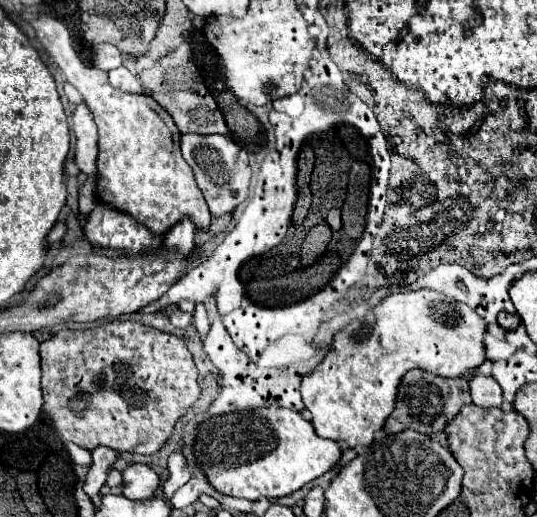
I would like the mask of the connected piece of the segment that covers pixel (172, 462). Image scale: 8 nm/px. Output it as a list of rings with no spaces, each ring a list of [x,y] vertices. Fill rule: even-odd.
[[[175,449],[169,455],[169,479],[165,481],[165,497],[171,499],[171,495],[181,485],[185,485],[189,479],[191,479],[191,469],[187,465],[187,459],[185,459],[185,455],[179,449]]]

